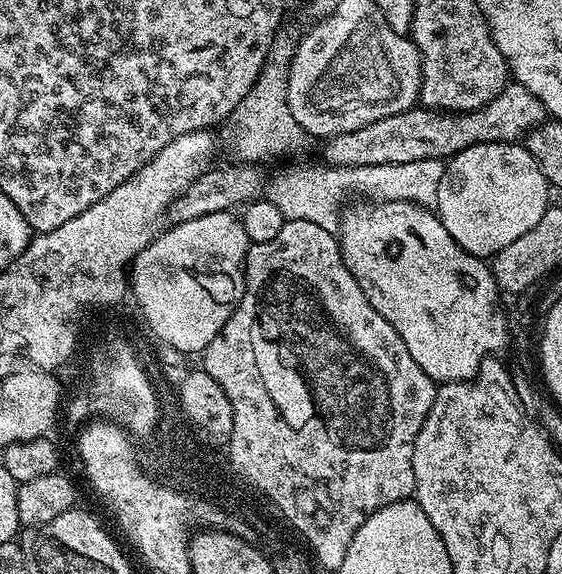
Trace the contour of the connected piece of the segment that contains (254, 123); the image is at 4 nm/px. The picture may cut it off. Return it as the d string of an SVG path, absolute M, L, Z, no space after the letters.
M287 29L276 32L256 84L234 112L236 124L232 131L236 134L236 151L244 158L241 160L245 164L256 165L261 162L259 159L268 159L271 155L280 155L288 150L299 152L305 146L300 142L303 129L294 121L288 108L288 74L292 72L292 58L296 56L297 46L298 35L294 32Z

